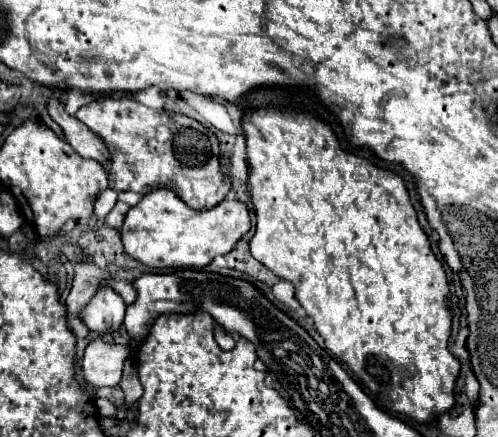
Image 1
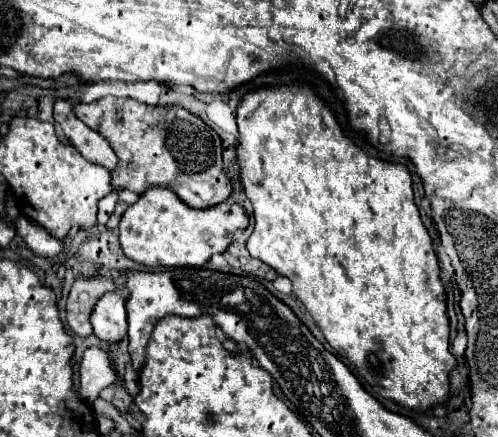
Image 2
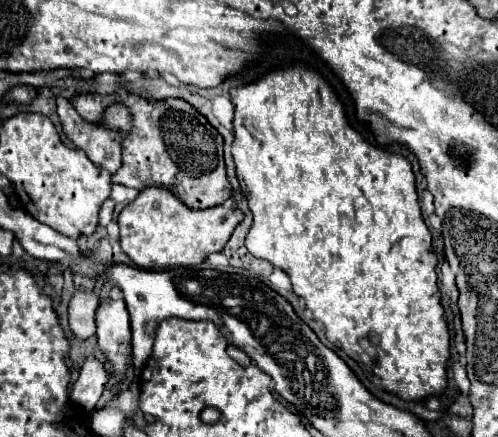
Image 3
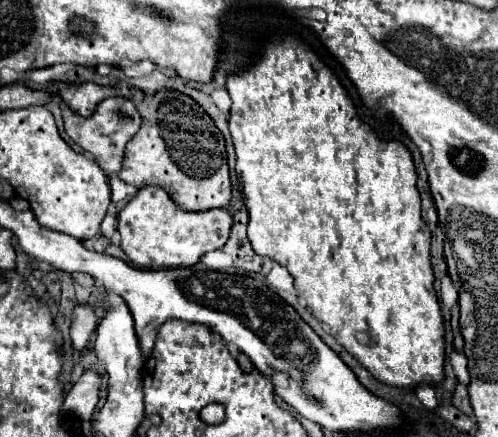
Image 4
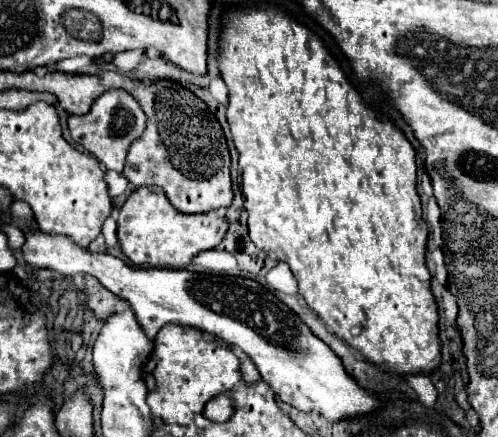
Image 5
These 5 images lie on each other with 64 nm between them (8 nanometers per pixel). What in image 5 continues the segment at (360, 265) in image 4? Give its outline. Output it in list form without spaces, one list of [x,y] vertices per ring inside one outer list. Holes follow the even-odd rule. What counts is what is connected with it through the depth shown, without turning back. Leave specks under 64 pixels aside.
[[[278,6],[260,8],[236,8],[224,14],[220,34],[220,72],[230,90],[228,124],[232,140],[240,154],[238,168],[242,174],[244,208],[248,212],[248,236],[256,248],[274,252],[276,260],[286,262],[298,280],[298,292],[306,304],[324,320],[332,332],[342,338],[350,348],[356,348],[366,362],[384,366],[388,372],[398,374],[430,374],[440,366],[440,338],[438,338],[438,306],[430,290],[432,274],[426,266],[426,244],[428,224],[422,220],[420,196],[416,192],[416,162],[414,148],[404,134],[388,120],[378,116],[370,106],[364,104],[358,90],[346,80],[340,64],[324,48],[322,40],[304,24],[296,22]]]

